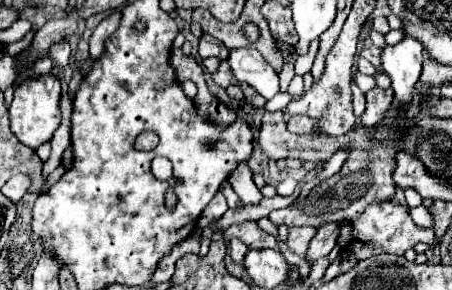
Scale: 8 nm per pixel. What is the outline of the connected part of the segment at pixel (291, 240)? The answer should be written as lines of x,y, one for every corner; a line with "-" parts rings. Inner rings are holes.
303,226
303,228
289,228
289,238
287,238
287,246
299,254
301,258
305,258
305,250
309,248
309,240
313,238
313,234
317,232
317,228
311,226

